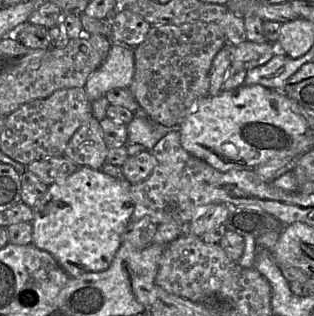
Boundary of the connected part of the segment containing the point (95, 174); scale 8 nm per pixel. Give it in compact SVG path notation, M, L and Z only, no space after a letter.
M79 167L65 180L48 186L44 197L32 207L32 244L49 252L70 277L106 270L132 220L134 204L128 185L100 169Z

